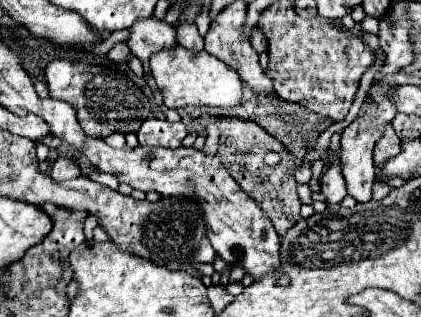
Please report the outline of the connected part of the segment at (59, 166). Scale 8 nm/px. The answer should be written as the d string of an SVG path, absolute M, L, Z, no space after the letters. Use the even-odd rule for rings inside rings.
M58 158L54 164L52 164L52 170L50 170L50 178L52 182L64 182L64 180L72 180L80 176L80 168L76 166L74 160L68 160L68 158Z

